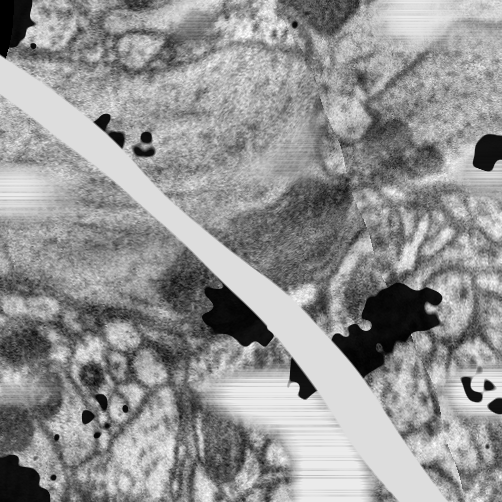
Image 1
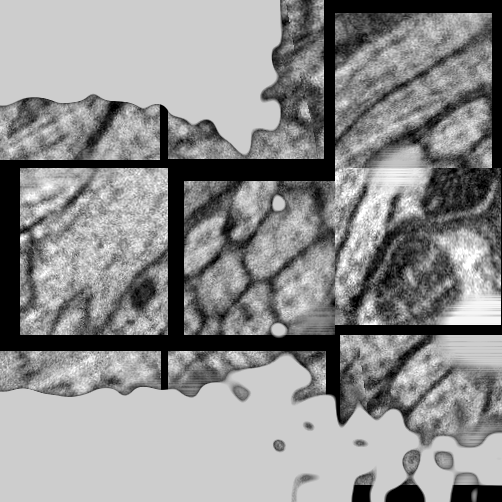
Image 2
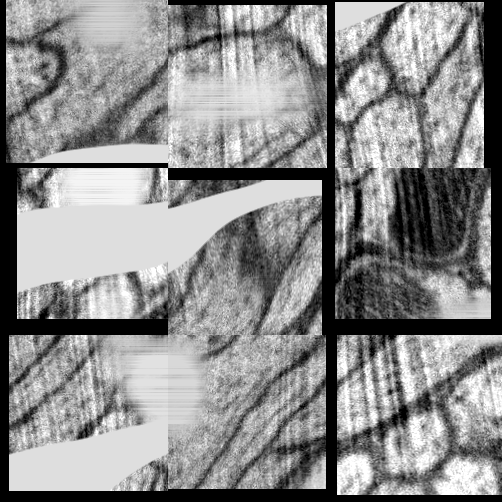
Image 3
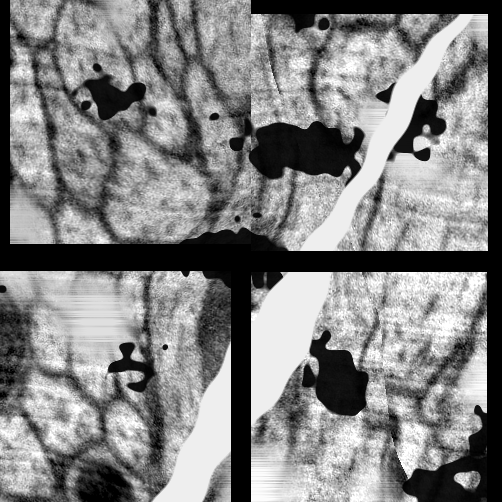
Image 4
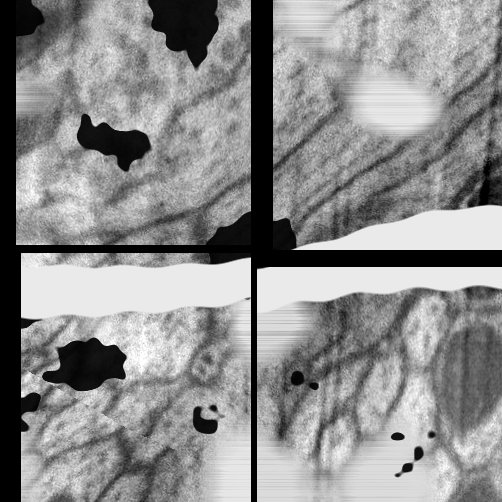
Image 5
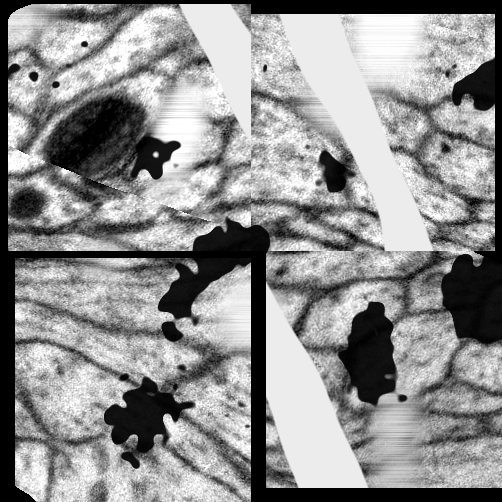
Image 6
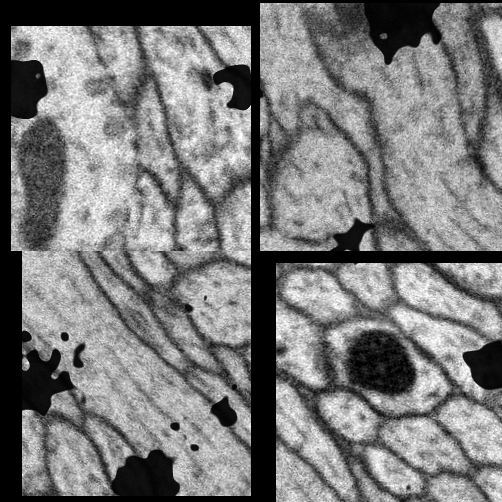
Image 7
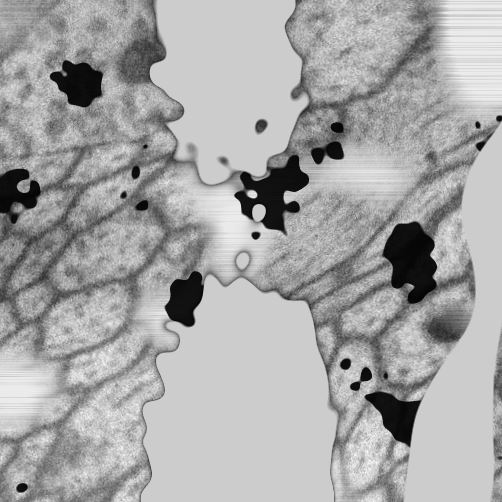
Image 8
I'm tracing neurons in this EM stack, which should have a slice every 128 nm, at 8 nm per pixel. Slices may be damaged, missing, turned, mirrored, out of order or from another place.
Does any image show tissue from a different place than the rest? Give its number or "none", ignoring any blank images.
1

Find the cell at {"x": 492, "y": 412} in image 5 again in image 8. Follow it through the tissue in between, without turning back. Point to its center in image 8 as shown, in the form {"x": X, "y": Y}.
{"x": 443, "y": 327}

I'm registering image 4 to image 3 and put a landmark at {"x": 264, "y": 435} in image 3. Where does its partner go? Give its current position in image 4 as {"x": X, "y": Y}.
{"x": 276, "y": 418}

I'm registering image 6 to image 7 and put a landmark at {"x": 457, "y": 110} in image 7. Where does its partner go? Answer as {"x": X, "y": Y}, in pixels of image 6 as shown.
{"x": 57, "y": 262}

